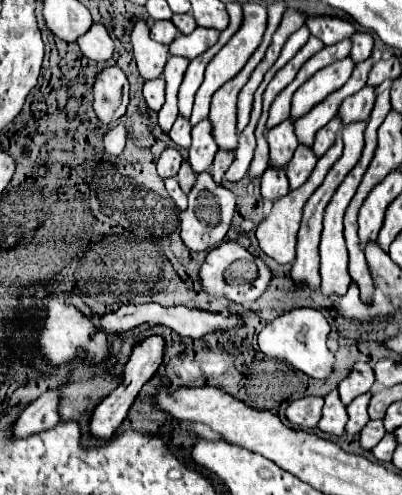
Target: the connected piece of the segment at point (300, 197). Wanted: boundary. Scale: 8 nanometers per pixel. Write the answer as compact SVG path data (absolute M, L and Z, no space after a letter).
M341 135L335 139L335 143L331 145L331 149L317 161L311 177L307 179L305 185L301 185L299 189L295 191L289 191L287 197L281 197L277 203L273 203L273 209L271 209L271 215L257 227L257 239L259 239L259 247L263 249L265 255L269 255L271 259L275 259L277 263L281 265L287 265L287 263L293 263L295 259L295 243L297 243L297 231L299 231L299 223L301 223L301 215L303 215L303 207L307 203L307 199L313 195L313 191L323 183L327 171L333 167L333 163L341 157L341 151L343 151L343 141L341 141Z

